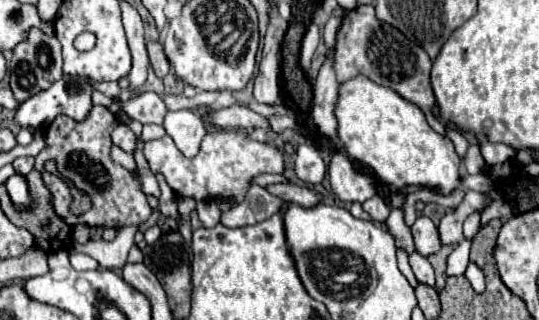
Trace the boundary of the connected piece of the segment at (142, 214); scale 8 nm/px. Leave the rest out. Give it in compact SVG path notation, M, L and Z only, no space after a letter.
M93 106L85 122L73 122L71 118L57 116L45 130L45 148L35 158L35 168L43 168L47 160L55 160L61 176L73 182L79 190L87 192L93 200L91 210L77 216L77 224L87 226L127 226L147 222L151 216L151 206L143 194L141 182L135 174L129 174L123 166L115 164L109 156L111 152L111 132L117 128L119 120L113 112L103 106Z

